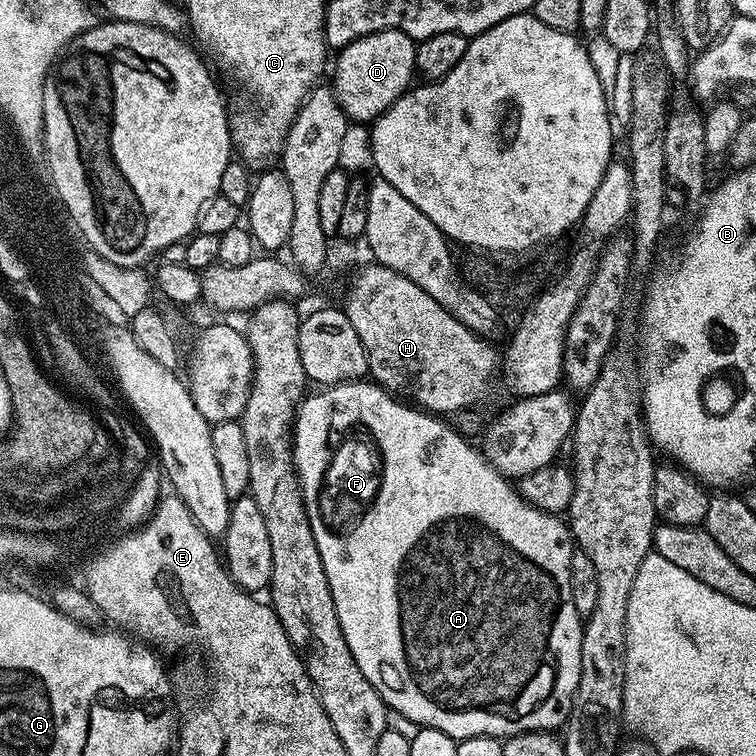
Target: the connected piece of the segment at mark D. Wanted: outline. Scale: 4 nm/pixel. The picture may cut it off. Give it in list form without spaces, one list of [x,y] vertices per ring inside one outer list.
[[[397,28],[358,38],[354,42],[350,42],[345,48],[339,49],[337,56],[340,56],[336,60],[336,80],[340,83],[338,99],[344,107],[344,111],[353,121],[371,122],[375,120],[399,96],[403,96],[413,83],[412,76],[414,77],[416,72],[416,44],[405,32],[399,32]]]

